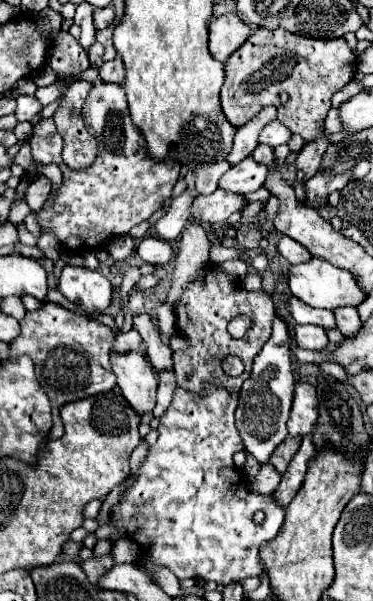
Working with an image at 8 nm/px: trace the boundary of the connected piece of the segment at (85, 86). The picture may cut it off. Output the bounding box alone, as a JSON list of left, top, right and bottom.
[54,80,96,168]

